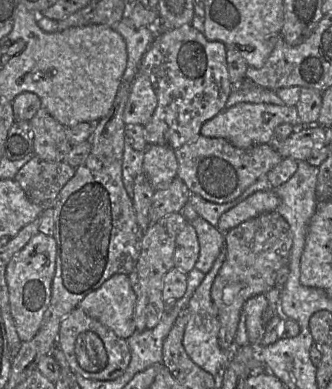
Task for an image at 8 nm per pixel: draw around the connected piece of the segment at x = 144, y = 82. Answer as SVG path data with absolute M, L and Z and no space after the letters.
M139 73L131 84L128 101L124 108L125 125L145 126L151 119L158 104L156 92L149 78Z

